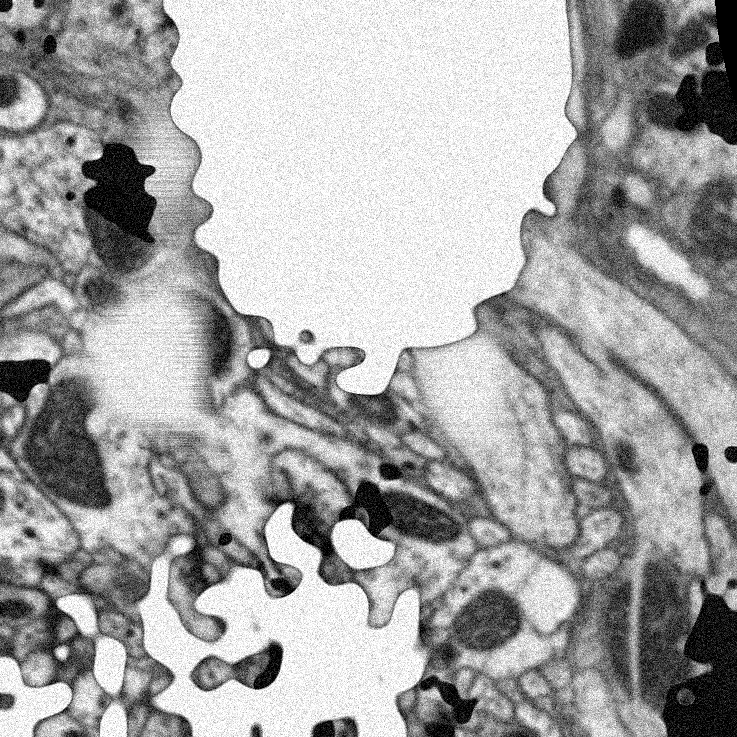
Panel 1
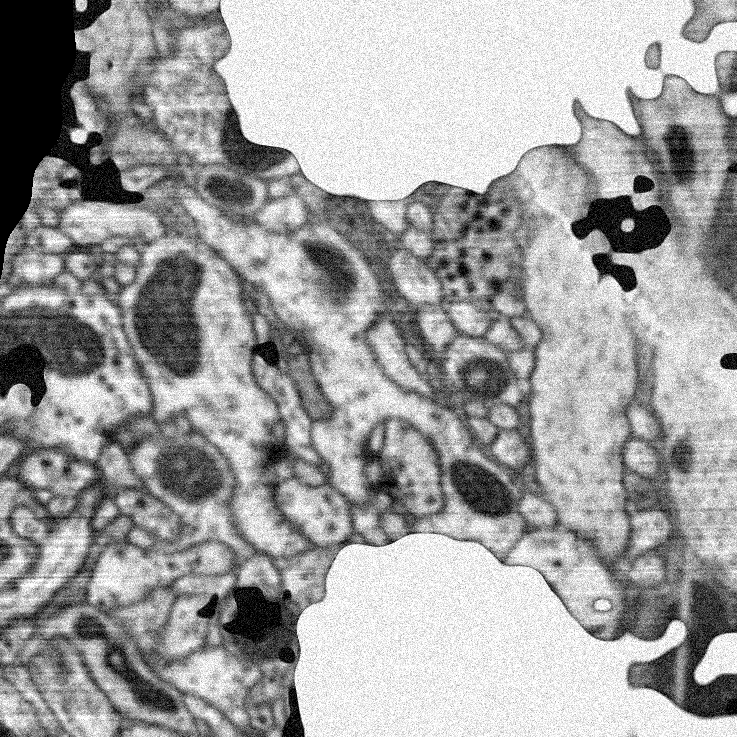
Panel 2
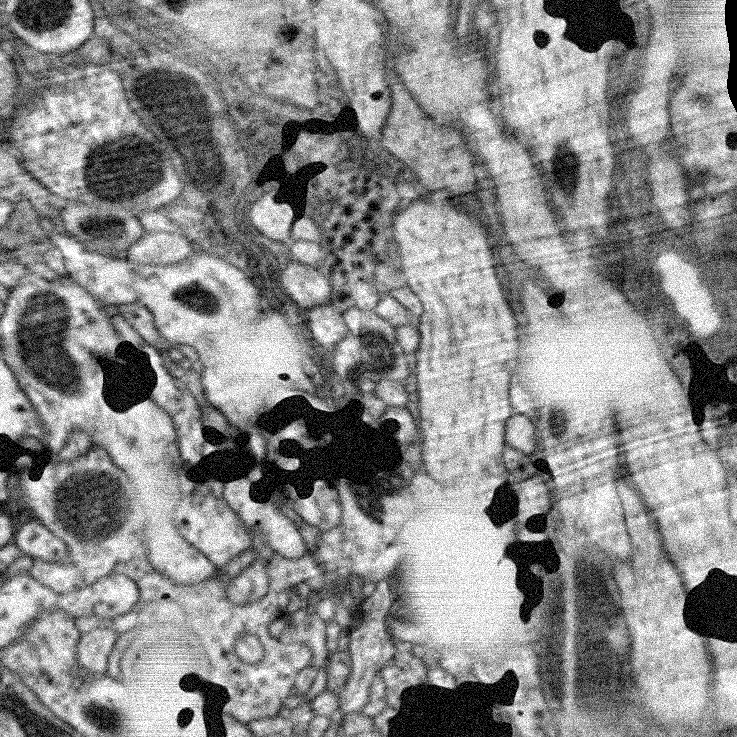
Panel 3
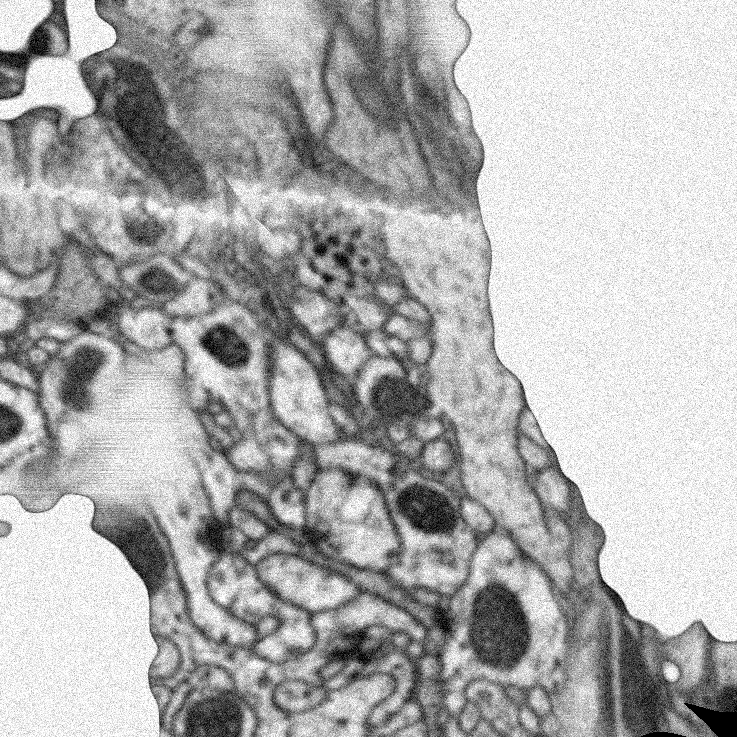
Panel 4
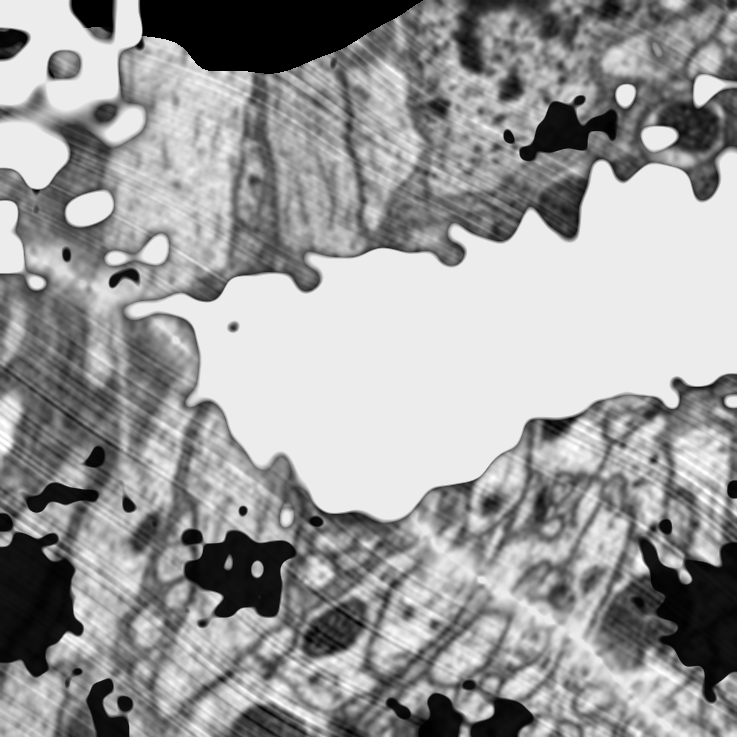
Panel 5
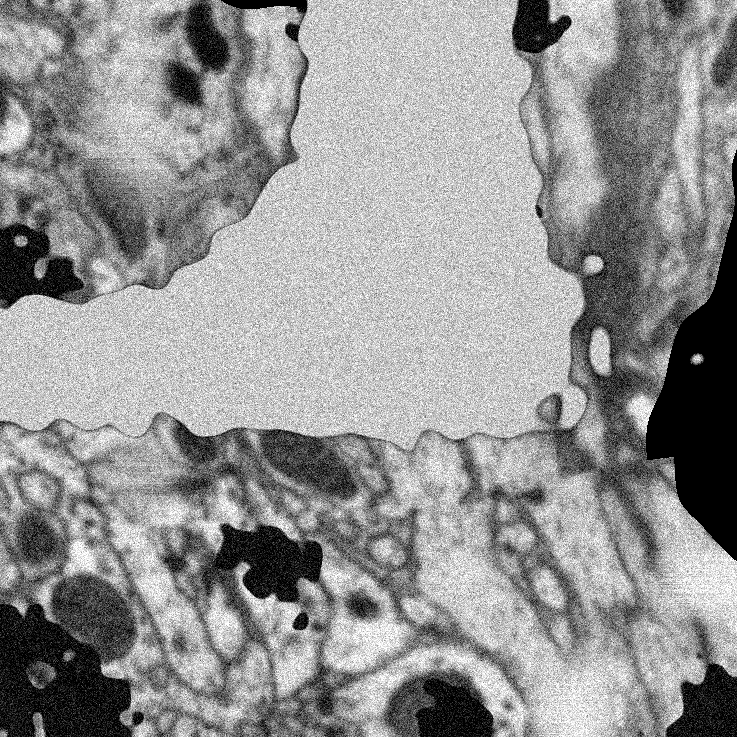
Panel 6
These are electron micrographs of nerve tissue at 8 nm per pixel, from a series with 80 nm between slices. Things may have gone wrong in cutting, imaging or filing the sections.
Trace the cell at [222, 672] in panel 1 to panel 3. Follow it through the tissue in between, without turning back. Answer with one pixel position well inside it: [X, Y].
[157, 612]

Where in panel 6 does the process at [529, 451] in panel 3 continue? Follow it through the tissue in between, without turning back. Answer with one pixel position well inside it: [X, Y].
[519, 536]

